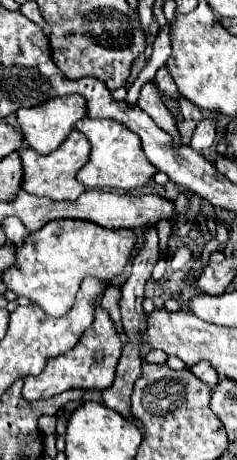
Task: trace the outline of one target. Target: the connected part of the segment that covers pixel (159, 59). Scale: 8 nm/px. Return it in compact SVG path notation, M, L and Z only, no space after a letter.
M165 25L157 35L153 43L153 52L145 67L140 72L132 86L132 102L136 102L138 94L140 94L140 86L144 82L151 81L158 69L165 65L166 60L171 54L170 25Z

